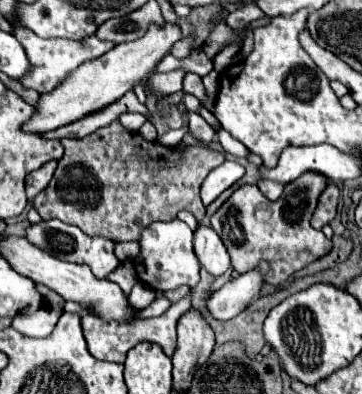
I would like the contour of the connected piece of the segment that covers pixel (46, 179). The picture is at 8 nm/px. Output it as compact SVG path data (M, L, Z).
M50 161L50 163L44 163L42 167L38 167L36 171L32 171L28 177L26 177L26 195L28 199L32 201L42 189L48 187L52 175L54 175L54 169L56 169L56 161Z

